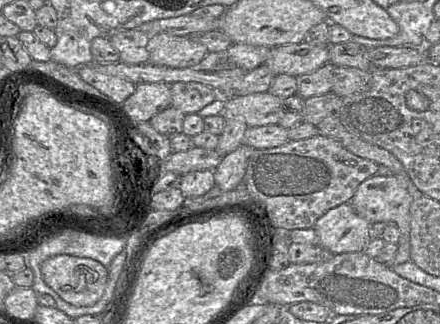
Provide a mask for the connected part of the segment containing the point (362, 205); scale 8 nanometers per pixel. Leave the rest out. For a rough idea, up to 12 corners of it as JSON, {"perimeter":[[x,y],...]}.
{"perimeter":[[373,175],[350,203],[371,224],[395,222],[391,266],[410,261],[411,196],[398,177]]}

